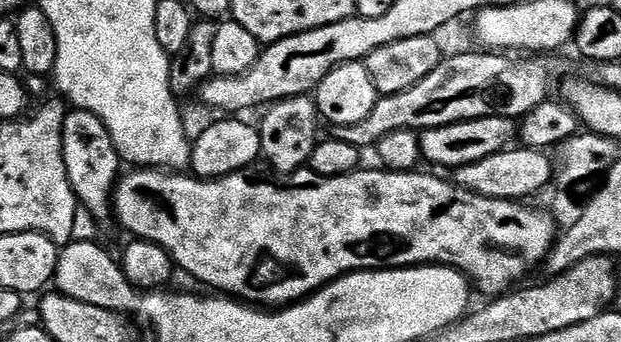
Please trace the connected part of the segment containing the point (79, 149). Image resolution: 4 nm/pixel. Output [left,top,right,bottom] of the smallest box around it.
[63,109,122,223]

